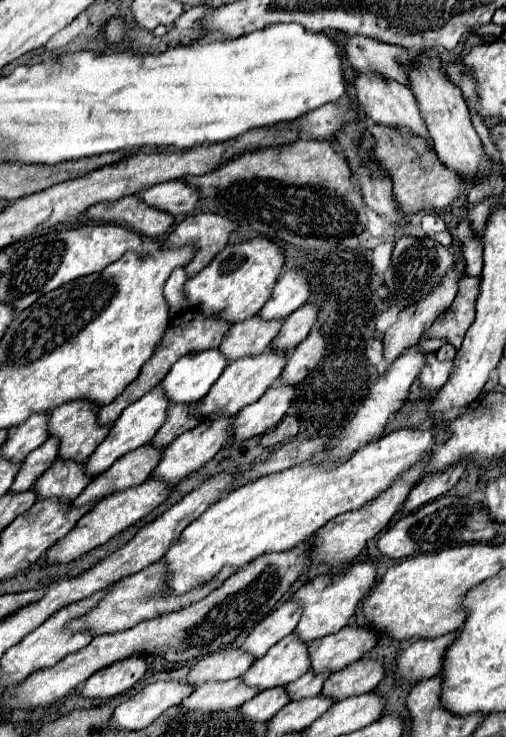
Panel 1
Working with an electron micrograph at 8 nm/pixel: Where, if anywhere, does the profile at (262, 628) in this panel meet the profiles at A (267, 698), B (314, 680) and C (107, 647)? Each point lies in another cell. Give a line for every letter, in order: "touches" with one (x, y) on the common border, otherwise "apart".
A: apart
B: apart
C: touches (264, 617)

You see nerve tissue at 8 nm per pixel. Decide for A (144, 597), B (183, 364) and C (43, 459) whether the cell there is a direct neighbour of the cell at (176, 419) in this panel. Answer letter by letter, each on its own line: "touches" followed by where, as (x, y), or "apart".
A: apart
B: touches (183, 404)
C: apart

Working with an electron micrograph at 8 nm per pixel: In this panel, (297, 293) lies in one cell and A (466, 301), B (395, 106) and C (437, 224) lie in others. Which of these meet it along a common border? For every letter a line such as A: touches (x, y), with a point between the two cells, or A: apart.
A: apart
B: apart
C: apart

